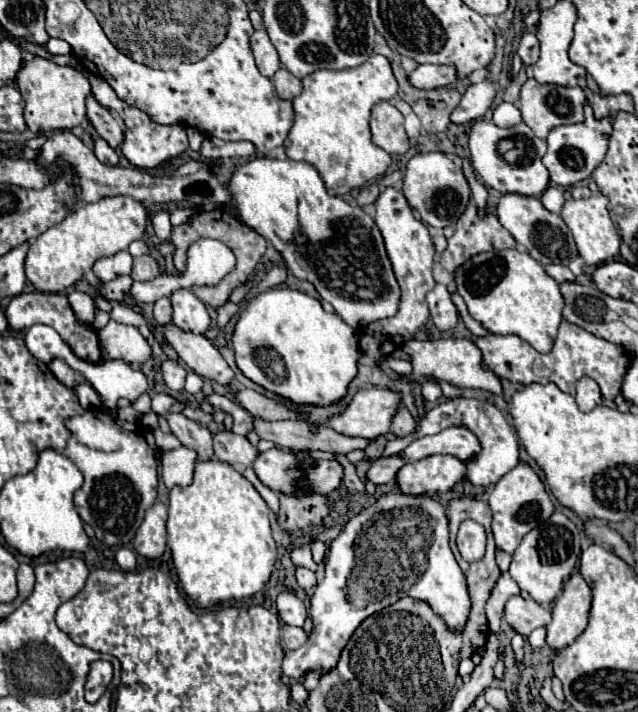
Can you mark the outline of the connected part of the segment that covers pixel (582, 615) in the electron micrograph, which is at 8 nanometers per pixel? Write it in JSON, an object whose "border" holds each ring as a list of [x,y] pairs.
{"border":[[[579,572],[571,574],[567,580],[563,594],[555,600],[553,620],[547,628],[547,646],[555,652],[573,644],[575,638],[585,630],[587,616],[591,608],[591,590]]]}

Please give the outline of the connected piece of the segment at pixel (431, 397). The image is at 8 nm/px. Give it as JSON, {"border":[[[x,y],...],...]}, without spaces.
{"border":[[[424,382],[422,384],[422,397],[426,402],[434,402],[442,396],[442,391],[437,383]]]}

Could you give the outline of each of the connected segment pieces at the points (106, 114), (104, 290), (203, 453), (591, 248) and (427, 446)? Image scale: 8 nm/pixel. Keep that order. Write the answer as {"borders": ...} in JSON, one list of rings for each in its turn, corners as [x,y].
{"borders":[[[[93,94],[87,98],[87,120],[95,128],[95,132],[111,146],[117,148],[123,142],[123,126],[119,120],[111,114],[111,110],[103,108]]],[[[117,276],[117,278],[111,280],[111,282],[99,282],[99,286],[97,286],[99,292],[97,292],[97,294],[99,294],[101,298],[105,298],[107,302],[117,302],[117,304],[123,304],[123,306],[131,308],[131,310],[137,312],[137,314],[143,314],[143,308],[141,308],[139,304],[133,304],[133,302],[129,300],[129,296],[127,296],[131,284],[133,284],[131,276]]],[[[167,412],[165,420],[169,422],[171,432],[187,446],[199,454],[199,460],[209,460],[213,456],[211,450],[211,432],[205,426],[189,420],[181,412]]],[[[593,194],[591,198],[583,198],[583,200],[571,198],[565,202],[565,206],[561,210],[561,218],[569,226],[581,258],[585,260],[585,264],[591,264],[591,266],[597,266],[597,264],[601,264],[609,258],[615,258],[619,254],[621,240],[619,240],[619,234],[611,222],[607,202],[609,200],[603,194]]],[[[461,426],[445,428],[435,436],[423,436],[413,440],[399,456],[405,460],[421,460],[431,454],[451,454],[461,460],[471,460],[481,452],[481,444],[473,432]]]]}

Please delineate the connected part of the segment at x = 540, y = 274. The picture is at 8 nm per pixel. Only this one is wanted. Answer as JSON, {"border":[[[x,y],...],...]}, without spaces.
{"border":[[[499,250],[477,254],[457,268],[455,282],[469,314],[491,334],[517,334],[537,352],[551,350],[565,304],[559,284],[545,272],[543,264],[533,260],[527,252]]]}

